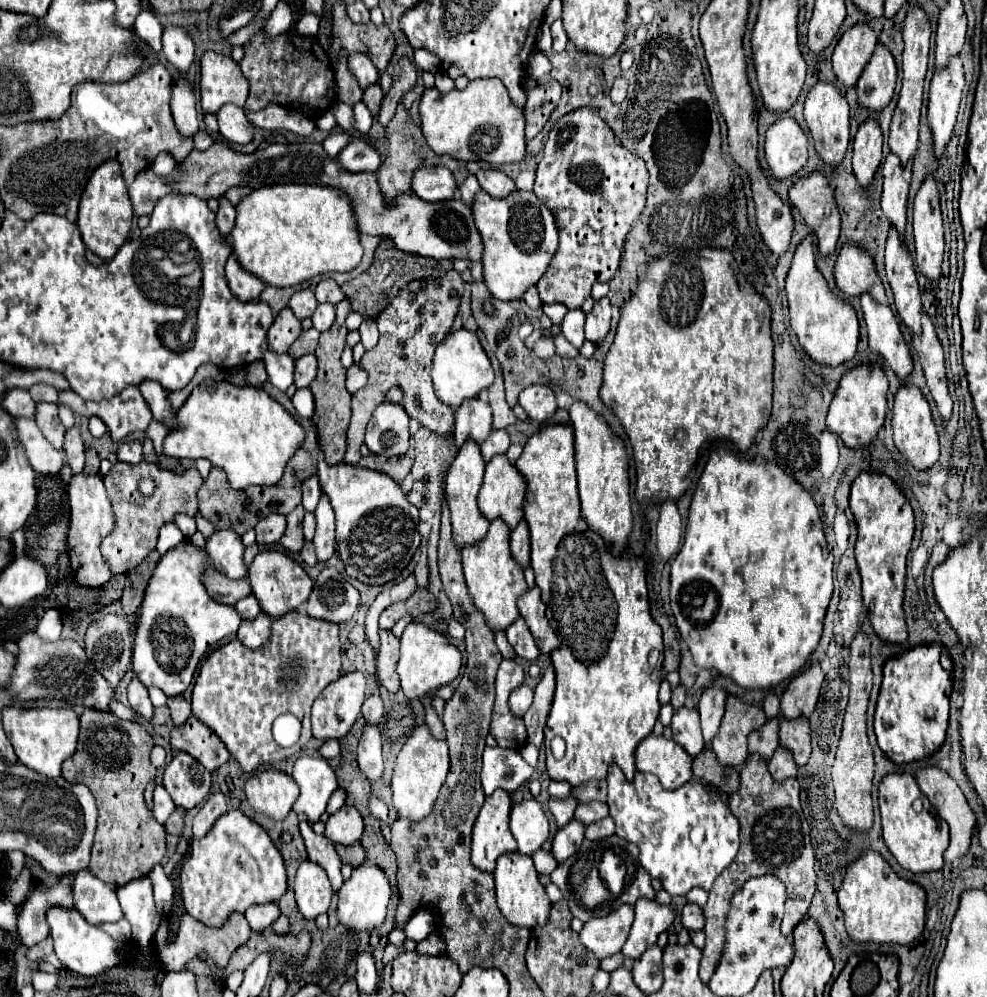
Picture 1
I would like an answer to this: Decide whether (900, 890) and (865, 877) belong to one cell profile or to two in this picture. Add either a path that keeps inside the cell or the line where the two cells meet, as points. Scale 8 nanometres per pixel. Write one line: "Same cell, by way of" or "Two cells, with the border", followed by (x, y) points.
Same cell, by way of (883, 885)

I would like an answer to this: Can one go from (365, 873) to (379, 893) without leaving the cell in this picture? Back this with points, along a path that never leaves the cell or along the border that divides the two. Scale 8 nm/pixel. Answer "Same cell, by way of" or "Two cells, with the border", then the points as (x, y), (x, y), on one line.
Same cell, by way of (377, 882)

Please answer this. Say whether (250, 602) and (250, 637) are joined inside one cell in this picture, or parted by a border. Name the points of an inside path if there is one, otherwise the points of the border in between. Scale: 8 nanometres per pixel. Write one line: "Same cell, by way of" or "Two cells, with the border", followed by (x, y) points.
Two cells, with the border (242, 620), (252, 621), (253, 619), (257, 618), (257, 615), (259, 615), (259, 613), (262, 612)

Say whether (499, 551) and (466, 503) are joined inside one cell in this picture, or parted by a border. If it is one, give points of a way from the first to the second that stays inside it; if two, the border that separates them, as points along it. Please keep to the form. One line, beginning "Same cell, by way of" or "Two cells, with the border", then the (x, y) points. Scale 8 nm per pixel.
Two cells, with the border (460, 550), (463, 550), (465, 547), (470, 547), (479, 544), (481, 541), (483, 541), (483, 539), (487, 536), (490, 522)

